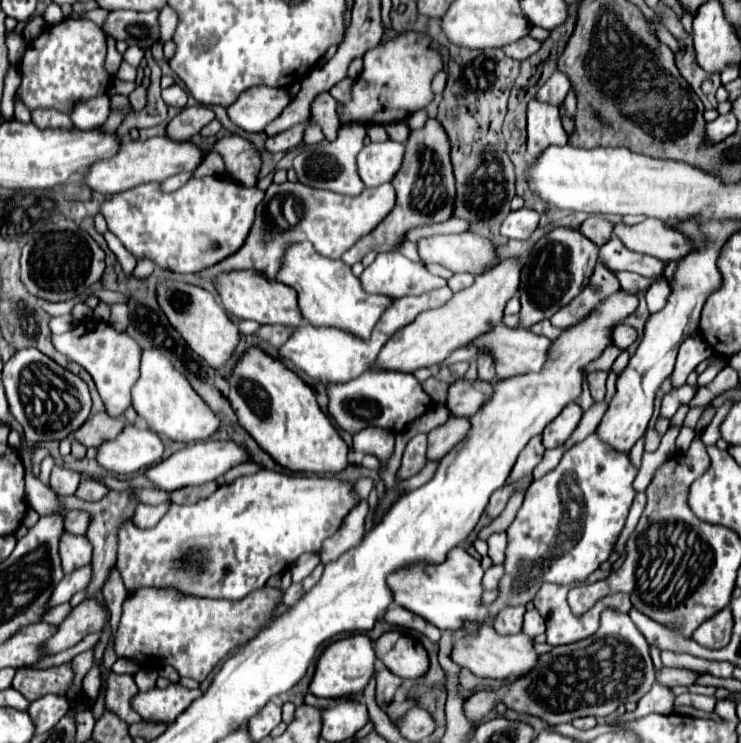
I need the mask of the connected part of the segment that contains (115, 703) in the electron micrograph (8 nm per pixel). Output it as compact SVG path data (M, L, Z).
M98 664L100 666L100 672L102 672L102 678L106 680L108 684L105 707L108 710L118 714L122 720L126 720L128 724L134 724L134 722L140 722L142 718L134 712L134 708L130 706L130 700L132 696L138 692L136 688L136 682L134 682L134 676L130 674L118 675L112 670L106 670L104 664Z

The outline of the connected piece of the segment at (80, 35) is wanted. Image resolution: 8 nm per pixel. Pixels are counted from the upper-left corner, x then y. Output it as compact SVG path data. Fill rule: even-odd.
M66 18L56 26L44 28L44 32L28 46L22 62L22 84L16 96L30 108L56 108L70 112L74 102L104 94L110 76L104 70L106 36L102 28L86 18Z

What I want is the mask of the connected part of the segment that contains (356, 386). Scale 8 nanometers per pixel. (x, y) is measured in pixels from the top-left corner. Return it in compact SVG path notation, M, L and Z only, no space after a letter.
M370 368L362 376L348 380L344 384L326 384L326 394L330 400L330 416L342 430L350 434L356 434L358 430L364 430L368 426L402 430L408 422L422 416L430 404L428 394L422 390L420 382L412 374L382 368Z

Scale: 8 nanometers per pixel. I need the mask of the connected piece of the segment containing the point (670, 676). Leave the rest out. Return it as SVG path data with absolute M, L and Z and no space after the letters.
M662 668L660 674L658 674L658 682L668 686L668 688L674 688L674 686L690 686L696 682L700 674L694 672L694 670L688 670L688 668Z

